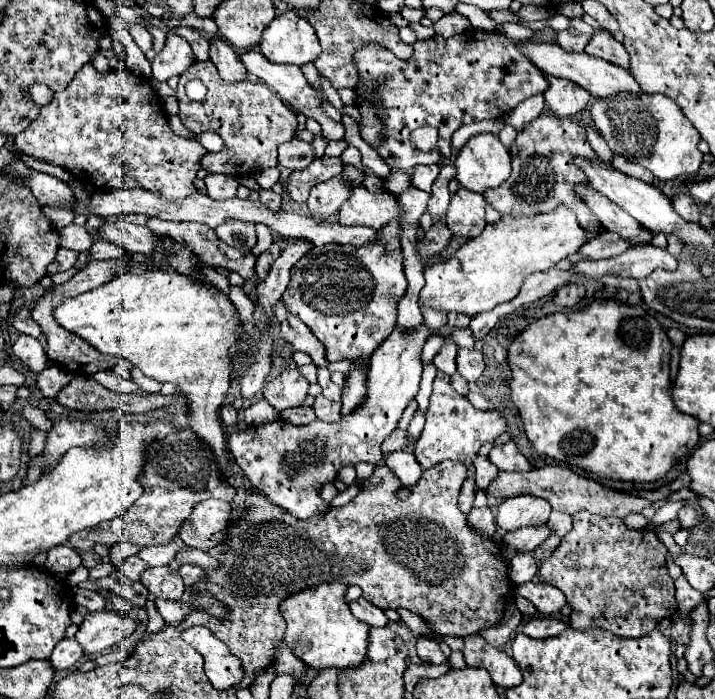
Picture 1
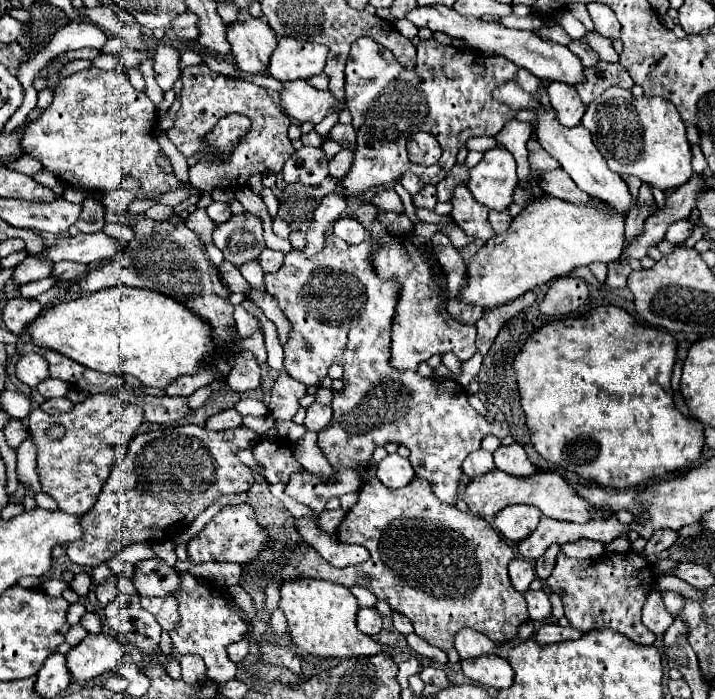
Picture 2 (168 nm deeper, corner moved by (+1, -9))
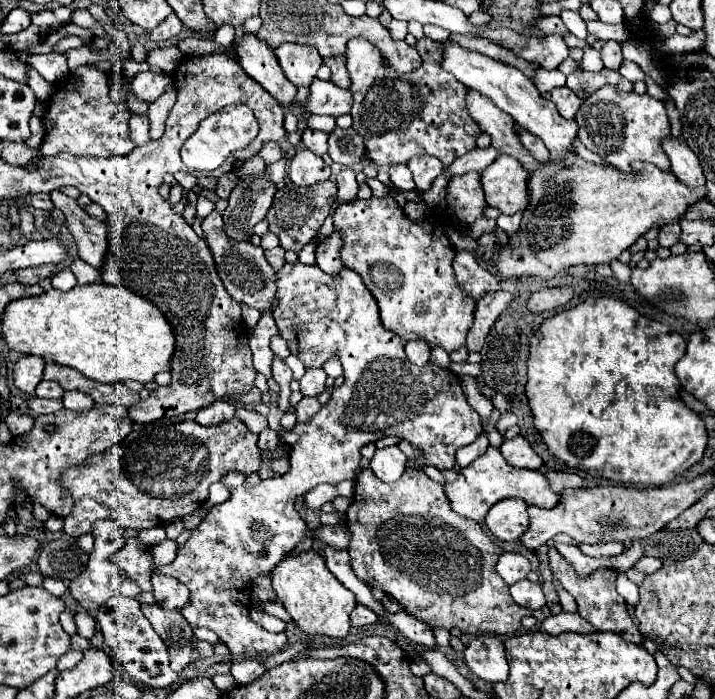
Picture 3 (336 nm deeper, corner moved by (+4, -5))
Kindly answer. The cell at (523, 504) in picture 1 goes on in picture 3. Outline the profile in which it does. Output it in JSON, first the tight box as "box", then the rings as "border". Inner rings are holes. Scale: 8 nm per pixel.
{"box":[484,498,528,542],"border":[[[520,498],[500,500],[488,510],[484,522],[498,540],[514,542],[528,530],[526,502]]]}

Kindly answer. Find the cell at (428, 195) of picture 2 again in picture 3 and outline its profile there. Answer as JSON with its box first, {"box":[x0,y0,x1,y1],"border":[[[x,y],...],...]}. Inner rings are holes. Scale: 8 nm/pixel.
{"box":[408,156,442,192],"border":[[[414,156],[408,160],[408,170],[412,172],[414,176],[414,182],[416,182],[416,190],[418,192],[424,192],[430,188],[430,184],[434,182],[434,178],[442,172],[442,162],[434,156]]]}

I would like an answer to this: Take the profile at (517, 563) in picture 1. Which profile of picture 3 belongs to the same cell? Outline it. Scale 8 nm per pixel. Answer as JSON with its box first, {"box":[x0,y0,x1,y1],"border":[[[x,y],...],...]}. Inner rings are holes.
{"box":[496,552,530,586],"border":[[[504,552],[498,558],[496,570],[504,578],[504,582],[510,586],[510,584],[516,584],[518,580],[526,578],[526,574],[530,572],[530,560],[526,556],[522,556],[522,554]]]}

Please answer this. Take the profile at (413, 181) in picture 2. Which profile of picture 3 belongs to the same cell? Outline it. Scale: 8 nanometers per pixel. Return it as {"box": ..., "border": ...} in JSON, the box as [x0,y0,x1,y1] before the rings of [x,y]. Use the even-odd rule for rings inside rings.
{"box":[388,164,416,192],"border":[[[406,164],[390,166],[388,176],[390,176],[390,182],[396,186],[396,190],[400,190],[400,192],[412,192],[416,188],[416,184],[412,180],[412,174],[410,174]]]}

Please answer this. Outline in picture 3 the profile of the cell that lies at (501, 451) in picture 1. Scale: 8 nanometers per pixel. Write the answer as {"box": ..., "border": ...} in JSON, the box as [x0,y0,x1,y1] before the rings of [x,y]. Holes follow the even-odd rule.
{"box":[500,434,542,470],"border":[[[522,434],[512,440],[504,440],[500,450],[502,450],[502,456],[506,458],[506,462],[516,468],[538,470],[542,466],[542,458],[532,450],[530,442]]]}

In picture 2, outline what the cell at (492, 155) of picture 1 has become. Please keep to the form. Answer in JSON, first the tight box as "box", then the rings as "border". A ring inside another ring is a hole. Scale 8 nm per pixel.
{"box":[467,148,517,210],"border":[[[491,148],[483,160],[471,168],[467,188],[479,204],[493,210],[505,210],[513,202],[513,188],[517,186],[517,164],[505,148]]]}

